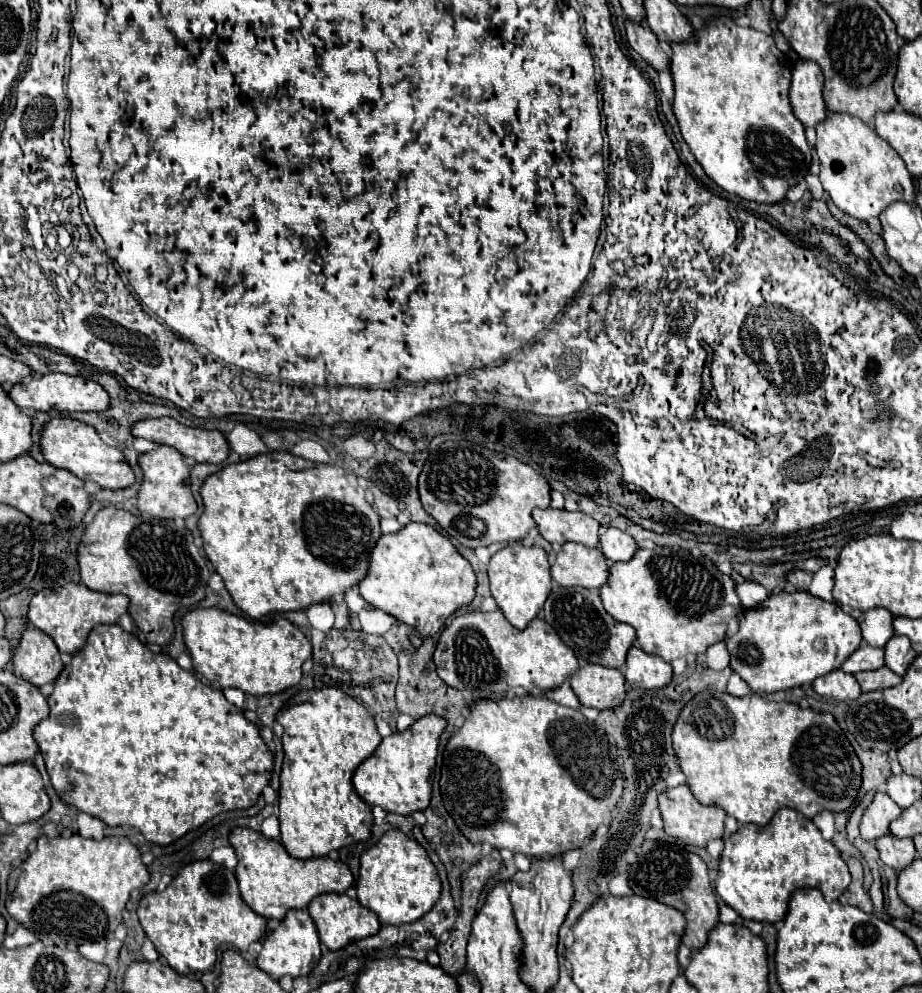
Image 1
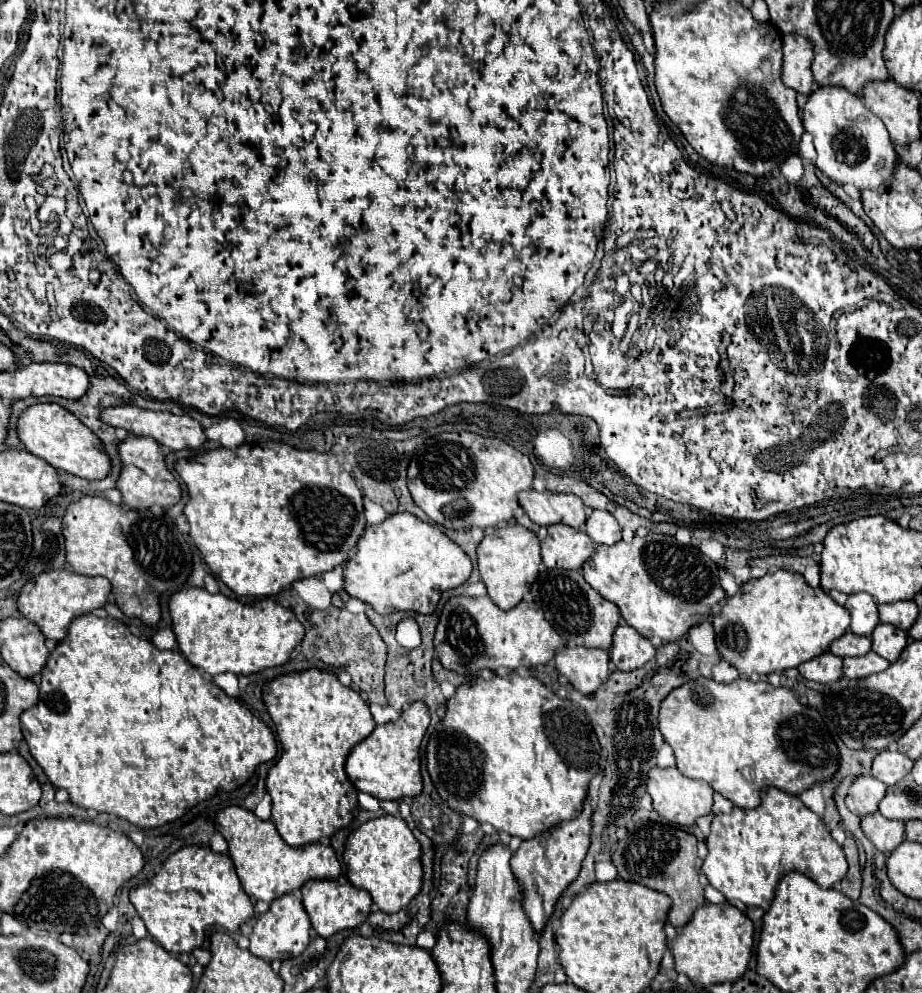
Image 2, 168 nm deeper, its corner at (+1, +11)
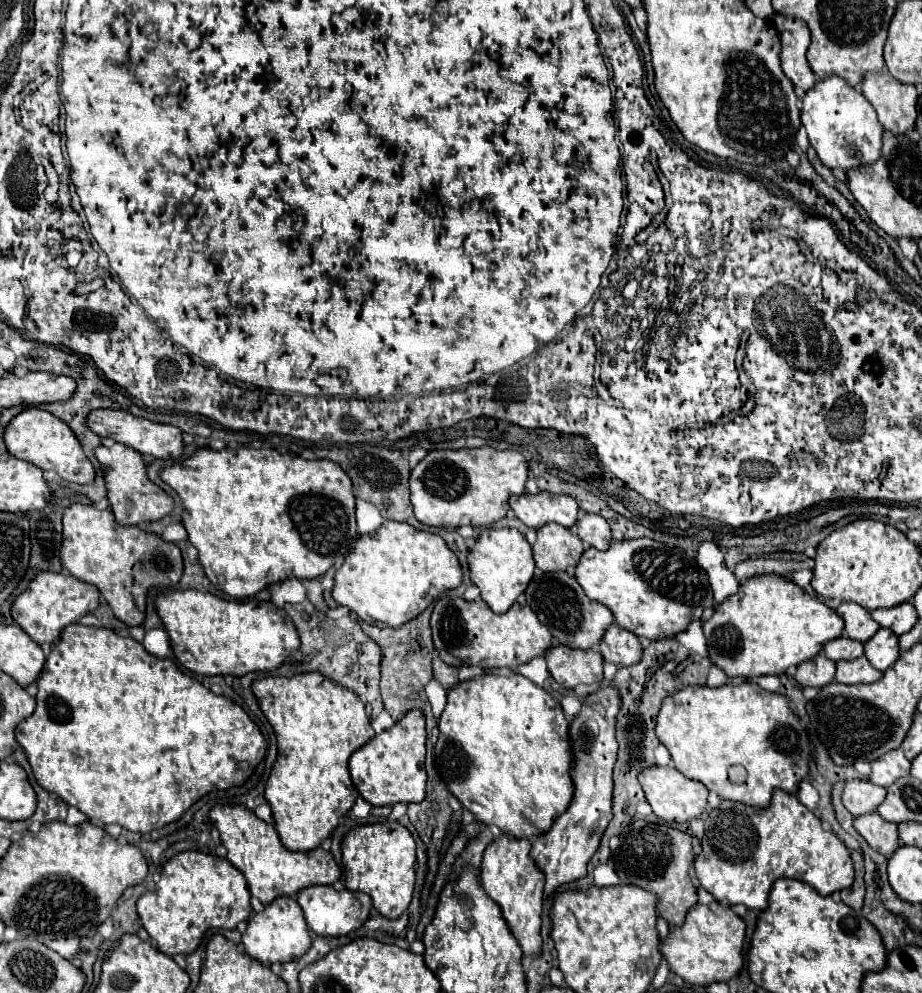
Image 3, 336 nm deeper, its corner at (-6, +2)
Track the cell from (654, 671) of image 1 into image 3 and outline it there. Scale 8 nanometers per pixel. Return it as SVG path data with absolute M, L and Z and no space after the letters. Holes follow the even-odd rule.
M611 624L599 644L599 652L605 660L619 666L633 666L641 660L641 644L637 636L617 624Z

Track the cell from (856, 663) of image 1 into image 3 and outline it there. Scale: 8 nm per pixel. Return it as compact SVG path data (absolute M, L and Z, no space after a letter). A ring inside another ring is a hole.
M839 636L837 640L831 640L823 646L823 654L837 662L837 660L853 660L863 656L863 644L857 640L851 640L847 636Z

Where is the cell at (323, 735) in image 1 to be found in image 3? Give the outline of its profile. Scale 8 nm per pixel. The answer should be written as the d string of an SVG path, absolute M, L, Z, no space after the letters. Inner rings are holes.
M303 672L291 678L257 678L253 680L251 690L277 736L277 760L265 784L265 798L273 812L275 830L289 850L313 850L321 844L323 838L331 836L333 828L339 824L339 818L353 808L359 796L357 788L351 782L347 762L355 750L359 750L375 736L369 724L369 716L365 714L365 704L357 698L357 694L333 684L333 680L317 672Z

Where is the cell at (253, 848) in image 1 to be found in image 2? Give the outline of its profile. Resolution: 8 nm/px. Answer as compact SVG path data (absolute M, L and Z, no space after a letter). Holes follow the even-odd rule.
M226 807L216 815L216 829L224 835L230 847L230 857L236 865L244 891L256 901L272 903L278 895L300 889L310 879L338 879L342 865L330 845L310 843L290 847L284 843L272 821L262 821L244 807Z

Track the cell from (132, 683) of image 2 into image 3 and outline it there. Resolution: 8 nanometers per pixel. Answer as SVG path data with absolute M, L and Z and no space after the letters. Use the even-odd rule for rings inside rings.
M71 624L69 628L65 628L65 632L61 632L61 640L51 648L51 654L45 660L45 666L37 678L37 690L39 692L35 696L37 700L35 712L15 728L17 744L23 748L31 764L31 770L35 774L35 780L41 788L45 788L51 794L57 794L69 806L79 808L89 820L97 820L101 824L119 824L133 832L151 832L169 822L175 822L201 796L213 792L213 788L227 790L231 786L243 784L251 776L255 766L263 760L267 750L259 728L255 726L255 722L251 722L251 718L245 714L241 706L229 702L225 696L217 696L209 692L201 682L181 672L181 668L173 660L153 656L143 648L143 644L135 642L129 636L121 638L109 628L93 628L81 624Z

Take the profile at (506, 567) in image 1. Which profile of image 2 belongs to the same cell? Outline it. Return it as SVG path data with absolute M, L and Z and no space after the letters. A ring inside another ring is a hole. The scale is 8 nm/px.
M522 525L490 529L482 543L478 545L478 569L482 581L486 583L488 597L504 611L516 607L524 599L524 595L530 593L534 579L538 579L540 563L542 563L540 541L536 533L528 531Z

